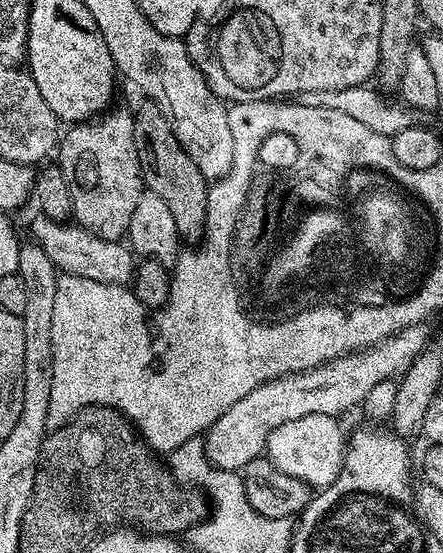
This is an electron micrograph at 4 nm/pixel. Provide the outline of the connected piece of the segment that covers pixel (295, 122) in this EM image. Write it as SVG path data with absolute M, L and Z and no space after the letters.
M284 100L239 103L238 109L244 112L244 118L248 118L248 122L252 122L252 114L256 114L256 122L252 122L252 126L256 126L256 138L252 138L252 134L248 134L248 146L239 146L238 143L235 143L234 152L236 154L256 154L256 142L260 142L260 138L264 138L264 130L288 130L288 134L296 134L296 138L300 138L300 142L304 142L304 146L312 146L312 150L316 150L316 154L328 154L328 158L336 158L336 162L376 162L376 171L378 171L384 168L384 154L392 154L391 137L379 135L361 121L354 120L353 117L346 116L345 112L336 110L331 104L287 106L288 104Z

